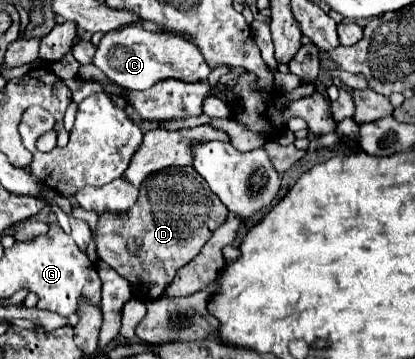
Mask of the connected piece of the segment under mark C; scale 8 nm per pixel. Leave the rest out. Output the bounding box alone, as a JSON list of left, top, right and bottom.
[91,25,209,91]

